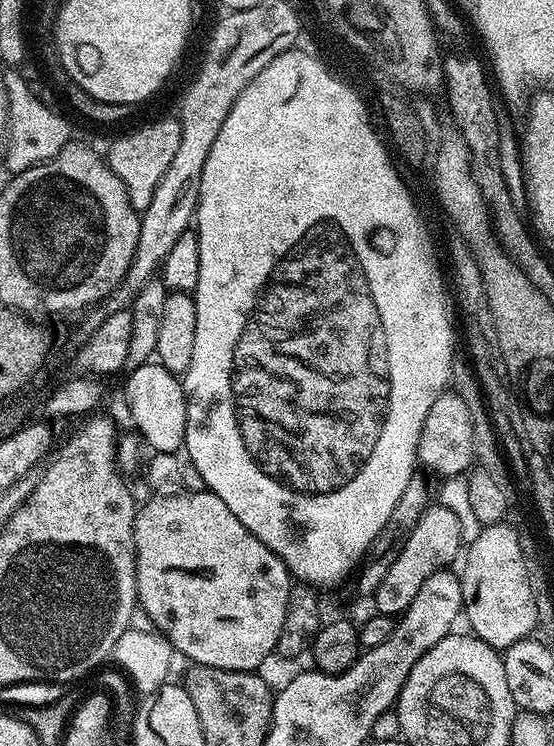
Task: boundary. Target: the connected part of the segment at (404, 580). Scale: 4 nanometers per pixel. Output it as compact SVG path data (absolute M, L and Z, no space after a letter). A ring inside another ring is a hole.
M439 502L433 503L422 514L422 518L418 518L414 530L410 530L410 534L401 543L400 553L394 558L394 564L389 566L381 584L377 586L374 593L375 611L382 616L399 617L408 609L410 602L414 602L422 582L426 582L430 574L447 569L455 560L457 563L462 545L458 515Z

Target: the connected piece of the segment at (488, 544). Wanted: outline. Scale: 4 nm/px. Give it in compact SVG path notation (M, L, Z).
M508 522L484 526L478 538L467 545L462 564L463 560L464 572L459 573L464 599L462 616L472 627L471 635L497 650L529 639L536 629L536 610L517 529Z

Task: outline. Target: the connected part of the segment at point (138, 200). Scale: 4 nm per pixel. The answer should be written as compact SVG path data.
M179 119L156 120L153 124L144 124L125 136L120 136L106 151L108 165L118 174L122 186L126 186L126 194L130 198L130 206L134 210L143 213L146 206L154 198L154 190L158 190L158 182L162 174L170 166L174 153L178 150L178 142L182 142L182 130Z

